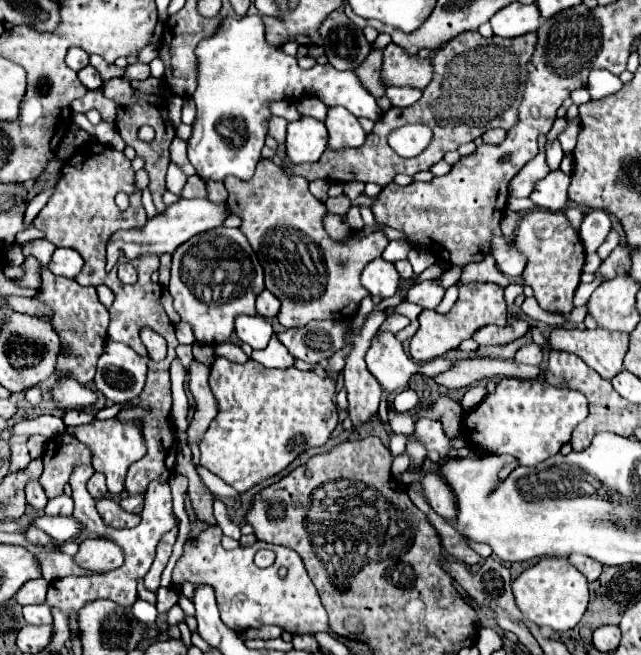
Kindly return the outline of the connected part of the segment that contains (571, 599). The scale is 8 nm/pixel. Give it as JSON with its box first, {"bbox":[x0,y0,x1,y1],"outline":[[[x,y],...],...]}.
{"bbox":[512,558,588,632],"outline":[[[540,558],[512,582],[512,590],[520,612],[528,620],[538,626],[550,626],[556,632],[572,630],[588,606],[588,580],[568,562],[568,558]]]}

